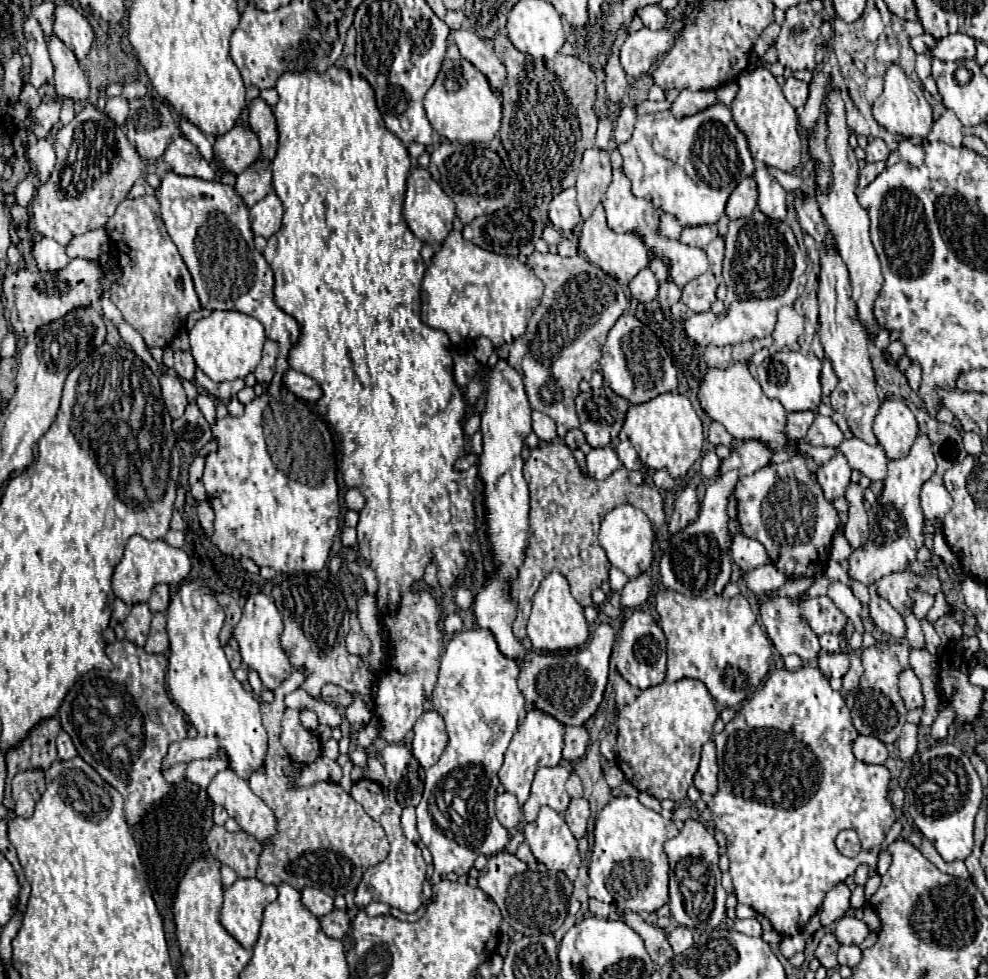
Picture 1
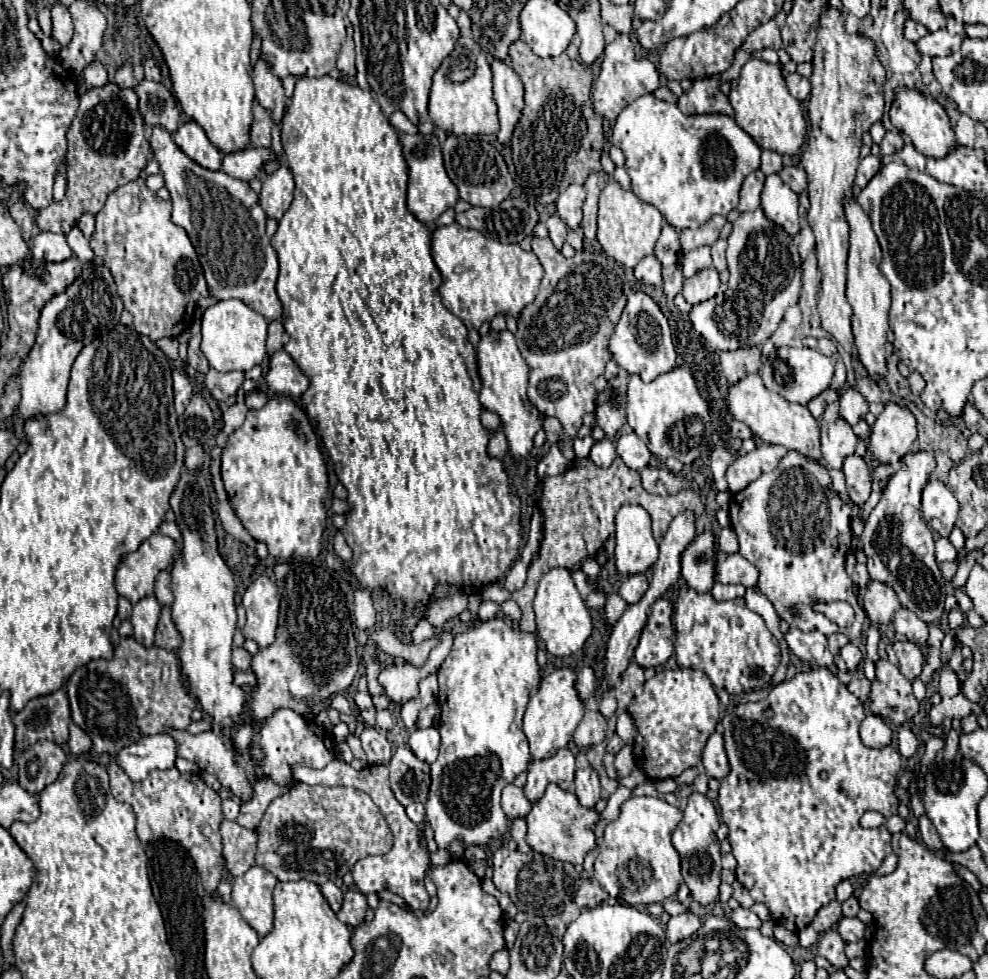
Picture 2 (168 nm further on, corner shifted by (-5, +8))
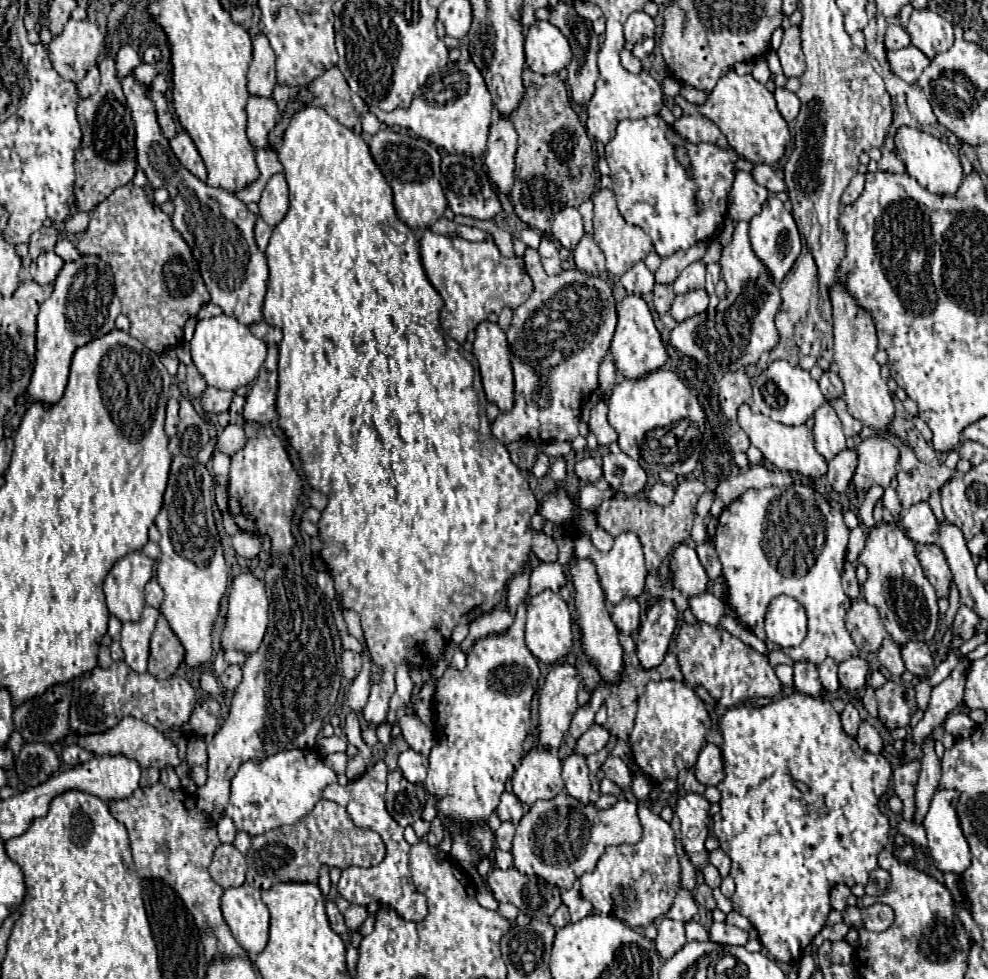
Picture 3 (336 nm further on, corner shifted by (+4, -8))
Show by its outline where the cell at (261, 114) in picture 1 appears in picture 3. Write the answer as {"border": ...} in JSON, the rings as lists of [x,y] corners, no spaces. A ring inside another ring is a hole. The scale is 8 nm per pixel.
{"border":[[[263,34],[253,38],[253,62],[247,72],[247,90],[251,96],[271,98],[275,88],[275,56]]]}

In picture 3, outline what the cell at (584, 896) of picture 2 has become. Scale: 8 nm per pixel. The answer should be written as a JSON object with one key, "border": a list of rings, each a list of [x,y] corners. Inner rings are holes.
{"border":[[[559,906],[557,908],[557,912],[551,916],[551,924],[555,924],[555,926],[567,926],[571,920],[569,920],[569,908],[567,906]]]}

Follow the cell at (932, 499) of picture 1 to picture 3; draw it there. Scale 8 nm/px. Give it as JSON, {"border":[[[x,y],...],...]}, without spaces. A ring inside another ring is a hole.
{"border":[[[927,502],[913,504],[901,518],[901,526],[905,528],[907,536],[917,544],[935,544],[939,538],[939,522]]]}

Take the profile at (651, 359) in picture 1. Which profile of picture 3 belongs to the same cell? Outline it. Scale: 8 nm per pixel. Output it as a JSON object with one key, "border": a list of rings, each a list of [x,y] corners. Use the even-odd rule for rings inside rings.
{"border":[[[627,296],[621,302],[621,310],[619,310],[619,322],[617,322],[617,330],[611,342],[611,356],[615,362],[615,368],[621,376],[629,378],[629,380],[641,380],[651,372],[657,372],[665,366],[667,362],[667,352],[665,346],[661,342],[661,336],[653,324],[651,312],[645,304],[643,298],[639,296]]]}

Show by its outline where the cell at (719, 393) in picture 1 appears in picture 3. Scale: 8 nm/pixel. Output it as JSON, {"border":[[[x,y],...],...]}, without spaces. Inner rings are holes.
{"border":[[[741,404],[739,412],[737,412],[737,424],[749,436],[751,446],[759,448],[763,458],[769,464],[773,464],[781,470],[799,472],[807,478],[821,478],[827,472],[827,462],[825,462],[823,456],[817,454],[817,450],[813,446],[813,434],[805,424],[801,424],[801,426],[777,424],[771,418],[765,418],[763,414],[755,414],[747,404]]]}

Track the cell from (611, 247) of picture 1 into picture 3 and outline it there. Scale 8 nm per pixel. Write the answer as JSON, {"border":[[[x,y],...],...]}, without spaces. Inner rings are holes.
{"border":[[[599,190],[593,196],[593,202],[595,202],[595,216],[593,216],[593,238],[595,238],[595,244],[605,254],[607,272],[611,272],[613,276],[623,276],[627,270],[631,270],[637,262],[641,262],[653,250],[651,238],[639,226],[629,226],[623,220],[623,216],[617,210],[615,194],[611,190]]]}

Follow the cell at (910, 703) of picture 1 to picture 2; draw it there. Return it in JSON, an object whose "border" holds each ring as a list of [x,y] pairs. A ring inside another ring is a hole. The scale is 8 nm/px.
{"border":[[[896,640],[892,644],[896,656],[898,656],[898,662],[900,662],[900,672],[908,678],[908,680],[914,680],[916,676],[920,676],[922,672],[922,664],[924,664],[924,658],[922,658],[922,652],[920,648],[910,642],[910,640]]]}

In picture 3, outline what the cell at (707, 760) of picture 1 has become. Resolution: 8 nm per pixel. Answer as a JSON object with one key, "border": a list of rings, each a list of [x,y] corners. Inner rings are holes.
{"border":[[[705,744],[697,764],[695,764],[695,776],[701,784],[705,786],[717,786],[725,772],[723,772],[723,760],[721,760],[721,750],[715,744]]]}

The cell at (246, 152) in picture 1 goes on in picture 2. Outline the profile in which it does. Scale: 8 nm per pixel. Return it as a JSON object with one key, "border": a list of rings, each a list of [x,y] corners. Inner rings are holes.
{"border":[[[254,100],[252,112],[254,112],[254,124],[252,124],[252,128],[250,128],[250,148],[268,146],[270,140],[272,140],[270,130],[272,130],[272,126],[274,126],[272,116],[270,116],[270,112],[266,112],[266,108],[262,108],[262,106],[258,104],[258,100]]]}

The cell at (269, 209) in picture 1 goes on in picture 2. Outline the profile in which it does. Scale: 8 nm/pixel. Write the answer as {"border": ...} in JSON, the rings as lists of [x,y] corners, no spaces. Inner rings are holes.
{"border":[[[286,164],[276,168],[272,174],[264,176],[260,206],[270,218],[280,220],[282,214],[290,208],[292,198],[294,198],[294,176]]]}

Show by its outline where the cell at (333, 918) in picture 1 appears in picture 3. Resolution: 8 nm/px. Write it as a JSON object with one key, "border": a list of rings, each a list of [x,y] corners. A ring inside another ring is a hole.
{"border":[[[337,898],[337,908],[339,908],[339,912],[343,914],[345,924],[347,924],[347,928],[349,928],[351,932],[359,930],[361,924],[365,922],[365,918],[367,918],[367,908],[365,908],[365,906],[351,904],[351,902],[347,902],[345,898]]]}

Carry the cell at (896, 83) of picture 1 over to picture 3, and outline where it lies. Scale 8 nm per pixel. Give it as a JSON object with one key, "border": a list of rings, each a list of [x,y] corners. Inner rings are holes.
{"border":[[[901,126],[901,128],[897,128],[897,134],[895,134],[895,152],[905,162],[907,174],[913,176],[929,192],[933,192],[933,194],[953,194],[953,192],[957,192],[957,188],[961,184],[963,168],[961,168],[959,156],[955,152],[951,152],[947,142],[943,142],[943,140],[923,132],[923,130]]]}

